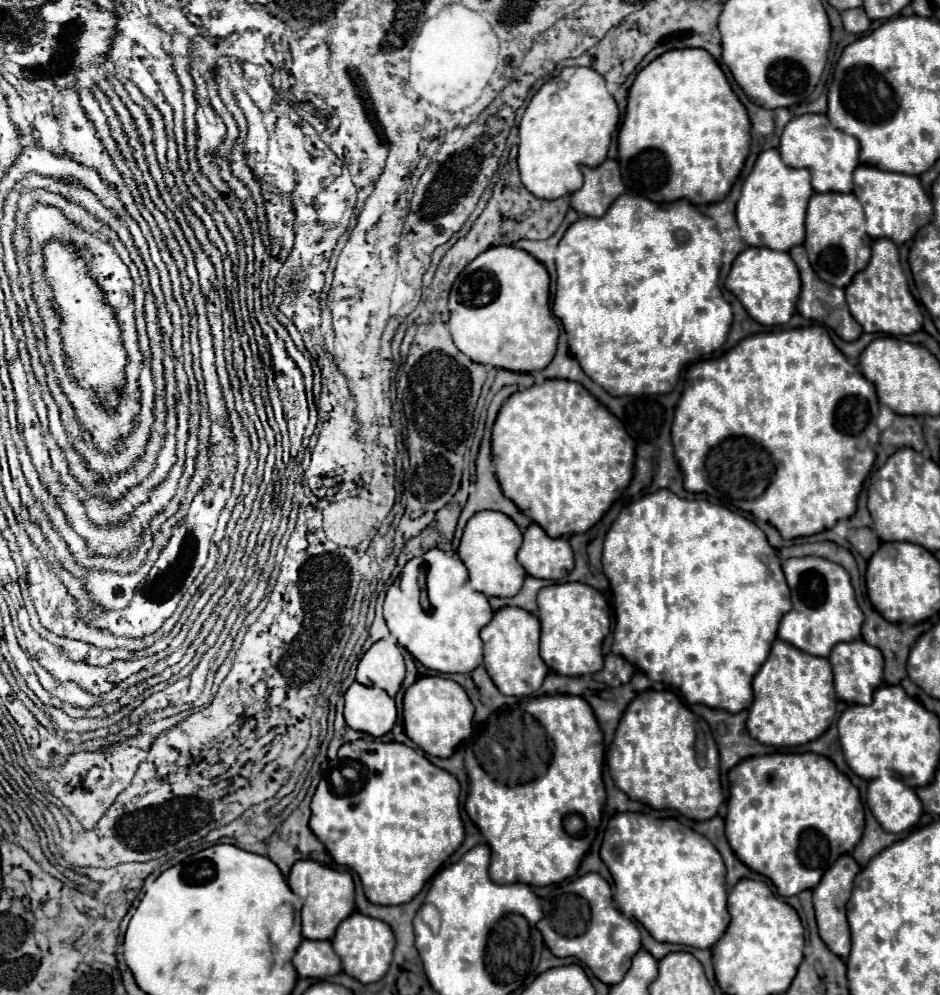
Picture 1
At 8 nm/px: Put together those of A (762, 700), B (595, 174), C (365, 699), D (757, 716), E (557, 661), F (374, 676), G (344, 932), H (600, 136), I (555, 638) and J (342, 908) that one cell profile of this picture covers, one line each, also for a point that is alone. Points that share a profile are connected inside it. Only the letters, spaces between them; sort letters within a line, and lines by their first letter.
A D
B
C
E I
F
G
H
J

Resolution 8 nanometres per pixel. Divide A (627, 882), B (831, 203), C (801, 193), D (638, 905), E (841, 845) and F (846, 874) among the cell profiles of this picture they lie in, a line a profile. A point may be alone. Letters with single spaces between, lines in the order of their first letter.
A D
B
C
E
F

